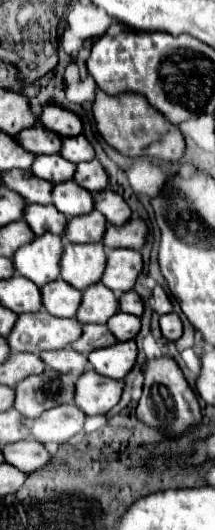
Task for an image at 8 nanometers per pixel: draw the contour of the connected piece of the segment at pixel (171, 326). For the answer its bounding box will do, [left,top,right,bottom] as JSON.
[160,313,182,341]

